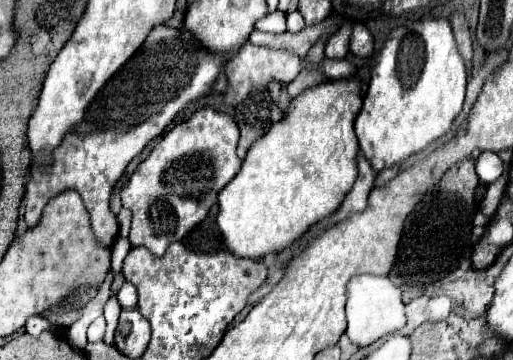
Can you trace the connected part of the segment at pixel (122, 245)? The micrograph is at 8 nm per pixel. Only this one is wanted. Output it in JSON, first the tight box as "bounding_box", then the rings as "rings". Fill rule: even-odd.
{"bounding_box":[112,236,132,274],"rings":[[[118,236],[118,240],[116,240],[114,246],[112,246],[112,270],[114,270],[114,274],[122,270],[122,262],[124,262],[124,258],[128,256],[130,248],[132,248],[132,246],[130,246],[128,238]]]}

